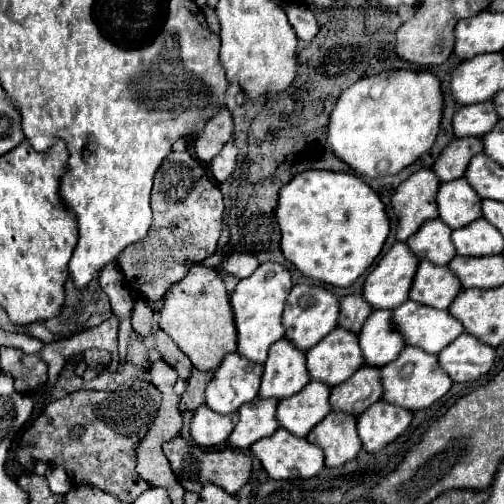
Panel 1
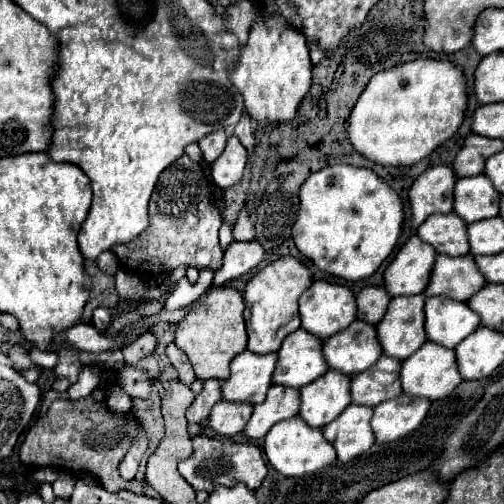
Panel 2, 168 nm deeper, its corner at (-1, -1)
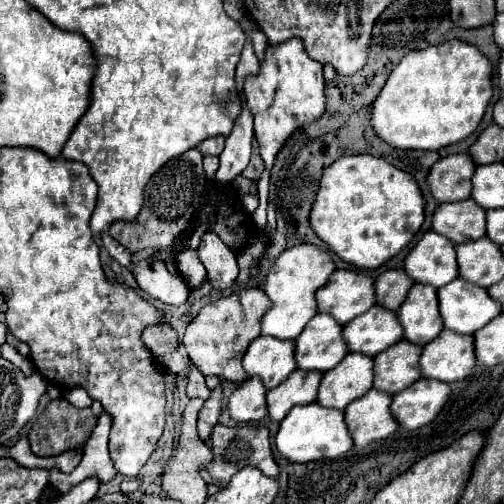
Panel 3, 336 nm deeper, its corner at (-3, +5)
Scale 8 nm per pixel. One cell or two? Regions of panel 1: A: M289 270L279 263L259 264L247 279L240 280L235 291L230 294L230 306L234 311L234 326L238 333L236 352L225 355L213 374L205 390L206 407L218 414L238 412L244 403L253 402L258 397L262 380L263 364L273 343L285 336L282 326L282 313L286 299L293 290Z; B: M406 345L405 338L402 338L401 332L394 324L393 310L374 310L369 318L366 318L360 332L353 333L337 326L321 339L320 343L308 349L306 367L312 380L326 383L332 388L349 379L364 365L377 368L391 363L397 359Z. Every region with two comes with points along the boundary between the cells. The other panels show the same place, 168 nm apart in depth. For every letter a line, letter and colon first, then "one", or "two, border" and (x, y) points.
A: two, border (236, 353), (249, 361), (258, 362), (262, 365)
B: two, border (358, 333), (357, 344), (360, 347), (364, 364)

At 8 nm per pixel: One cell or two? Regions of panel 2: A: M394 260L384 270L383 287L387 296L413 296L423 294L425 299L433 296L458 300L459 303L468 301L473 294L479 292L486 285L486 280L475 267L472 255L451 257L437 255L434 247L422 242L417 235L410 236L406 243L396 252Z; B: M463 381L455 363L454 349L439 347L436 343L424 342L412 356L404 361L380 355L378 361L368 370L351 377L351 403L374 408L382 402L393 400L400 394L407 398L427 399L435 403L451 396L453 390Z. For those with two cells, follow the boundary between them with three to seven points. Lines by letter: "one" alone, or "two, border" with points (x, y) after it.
A: two, border (437, 255), (430, 266), (429, 276), (422, 290), (423, 293)
B: two, border (402, 361), (398, 369), (398, 382), (399, 389), (403, 393)

